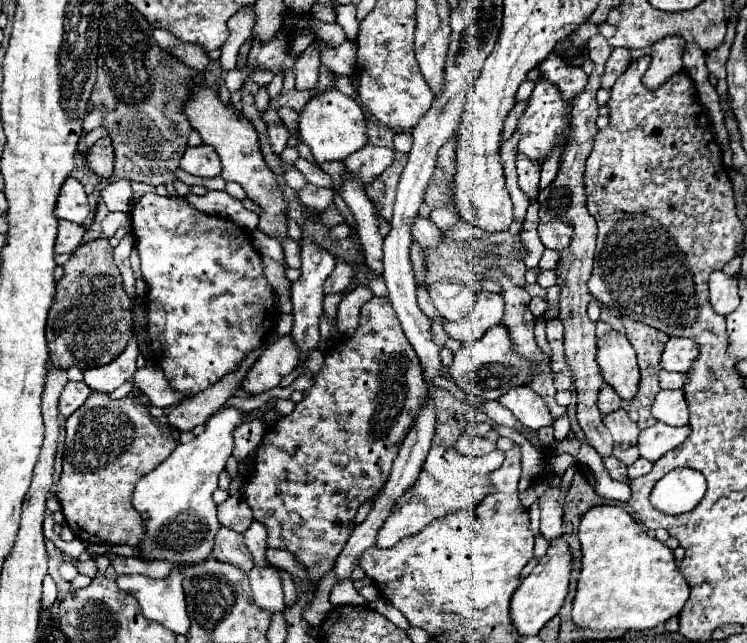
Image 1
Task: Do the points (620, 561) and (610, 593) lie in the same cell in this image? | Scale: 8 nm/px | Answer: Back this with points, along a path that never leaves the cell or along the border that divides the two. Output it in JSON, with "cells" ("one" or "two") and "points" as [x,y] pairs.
{"cells":"one","points":[[618,576]]}

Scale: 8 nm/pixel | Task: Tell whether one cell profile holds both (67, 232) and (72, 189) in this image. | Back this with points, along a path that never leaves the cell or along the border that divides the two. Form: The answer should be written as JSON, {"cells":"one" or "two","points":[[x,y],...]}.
{"cells":"two","points":[[58,220],[71,221],[71,223],[76,223],[83,226]]}

